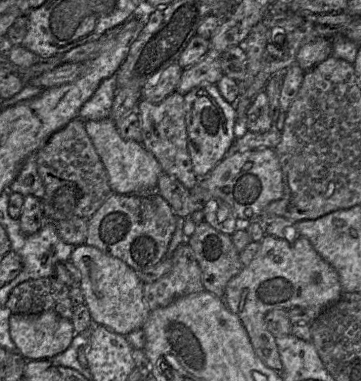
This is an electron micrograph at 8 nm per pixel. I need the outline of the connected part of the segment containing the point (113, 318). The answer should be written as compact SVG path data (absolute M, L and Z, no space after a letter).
M86 244L75 247L70 262L81 273L79 288L83 293L93 325L102 325L123 336L136 329L142 329L150 311L143 296L144 283L133 269L122 260Z

